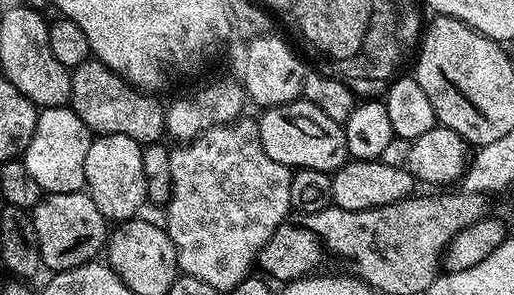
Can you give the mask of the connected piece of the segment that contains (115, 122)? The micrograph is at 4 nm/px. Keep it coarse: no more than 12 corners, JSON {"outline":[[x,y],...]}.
{"outline":[[98,60],[71,70],[70,108],[95,136],[163,142],[154,93]]}

